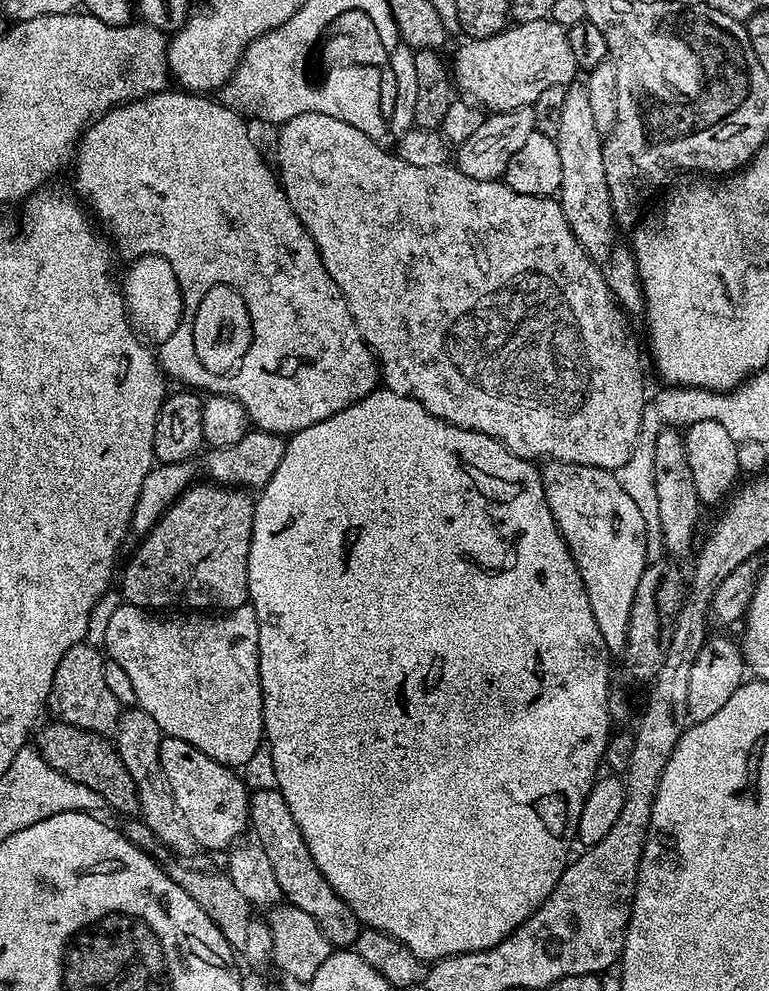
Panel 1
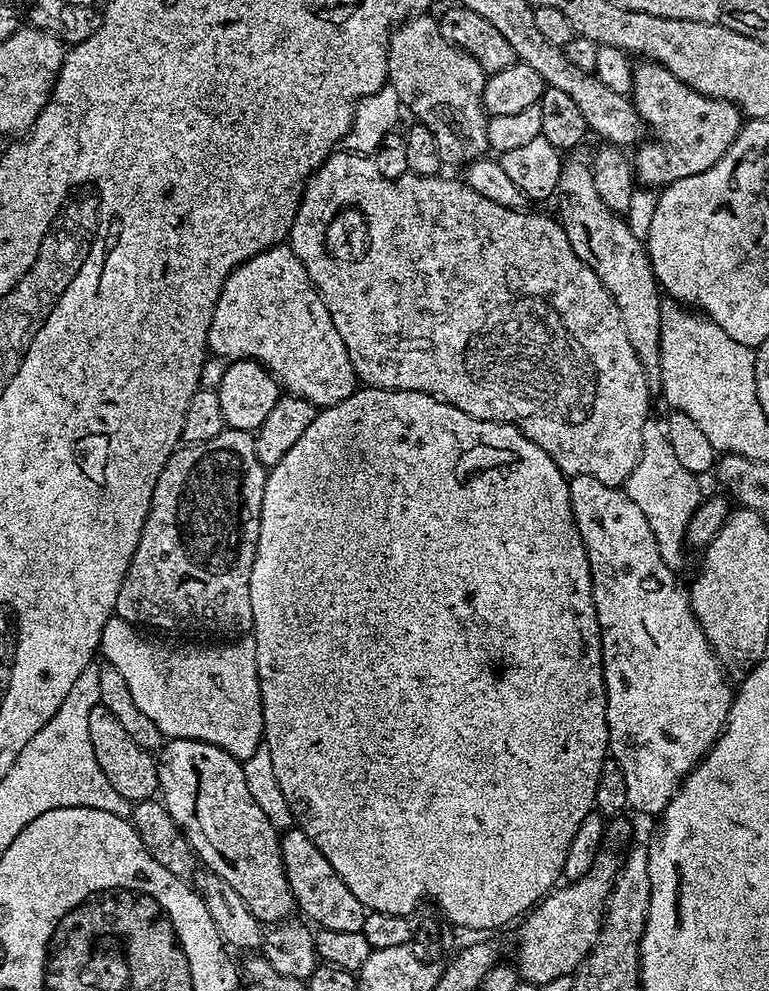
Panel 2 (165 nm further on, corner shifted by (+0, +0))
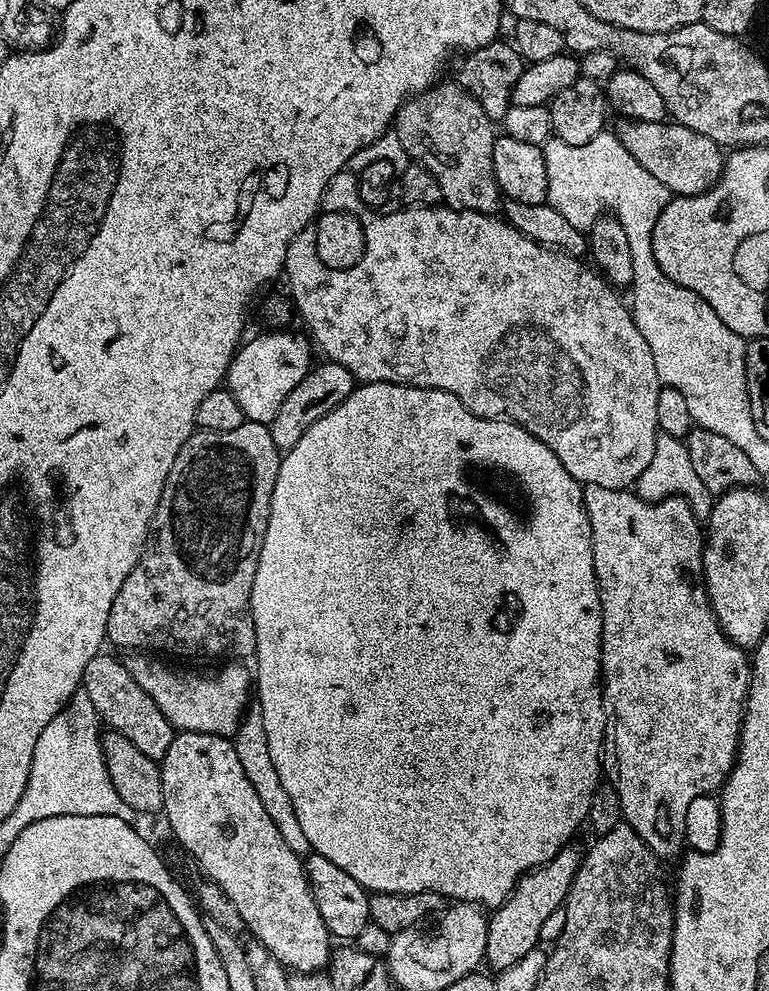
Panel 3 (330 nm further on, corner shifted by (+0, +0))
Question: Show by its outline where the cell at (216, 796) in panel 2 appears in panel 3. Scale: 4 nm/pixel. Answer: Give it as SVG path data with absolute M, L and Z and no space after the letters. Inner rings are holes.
M177 731L170 742L170 750L166 750L164 759L159 761L160 777L162 778L162 798L164 799L163 815L168 815L168 824L176 828L176 840L193 856L195 863L201 872L213 880L219 888L226 894L230 902L242 914L242 922L249 933L253 932L255 943L265 947L266 950L280 964L293 973L310 972L319 973L327 969L329 959L334 947L333 937L328 935L326 922L322 922L322 914L318 914L318 906L314 902L314 894L308 885L308 879L304 873L304 860L286 842L282 842L282 834L278 834L278 826L270 822L270 814L262 810L262 801L259 800L258 794L254 794L254 786L246 779L246 774L242 770L242 762L238 762L238 750L235 743L229 737L215 736L214 734L202 734L201 732L181 732Z

